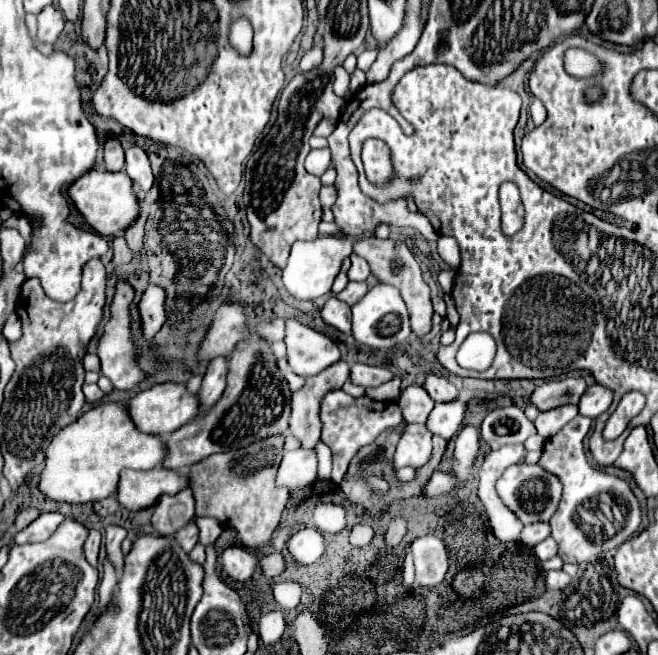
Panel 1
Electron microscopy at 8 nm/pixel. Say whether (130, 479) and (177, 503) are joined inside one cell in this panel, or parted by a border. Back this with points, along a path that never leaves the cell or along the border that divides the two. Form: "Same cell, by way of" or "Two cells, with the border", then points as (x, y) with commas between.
Two cells, with the border (153, 507), (156, 505), (156, 502), (159, 500), (160, 496), (163, 496), (164, 494), (177, 494), (178, 492), (180, 492), (180, 490), (189, 487)

